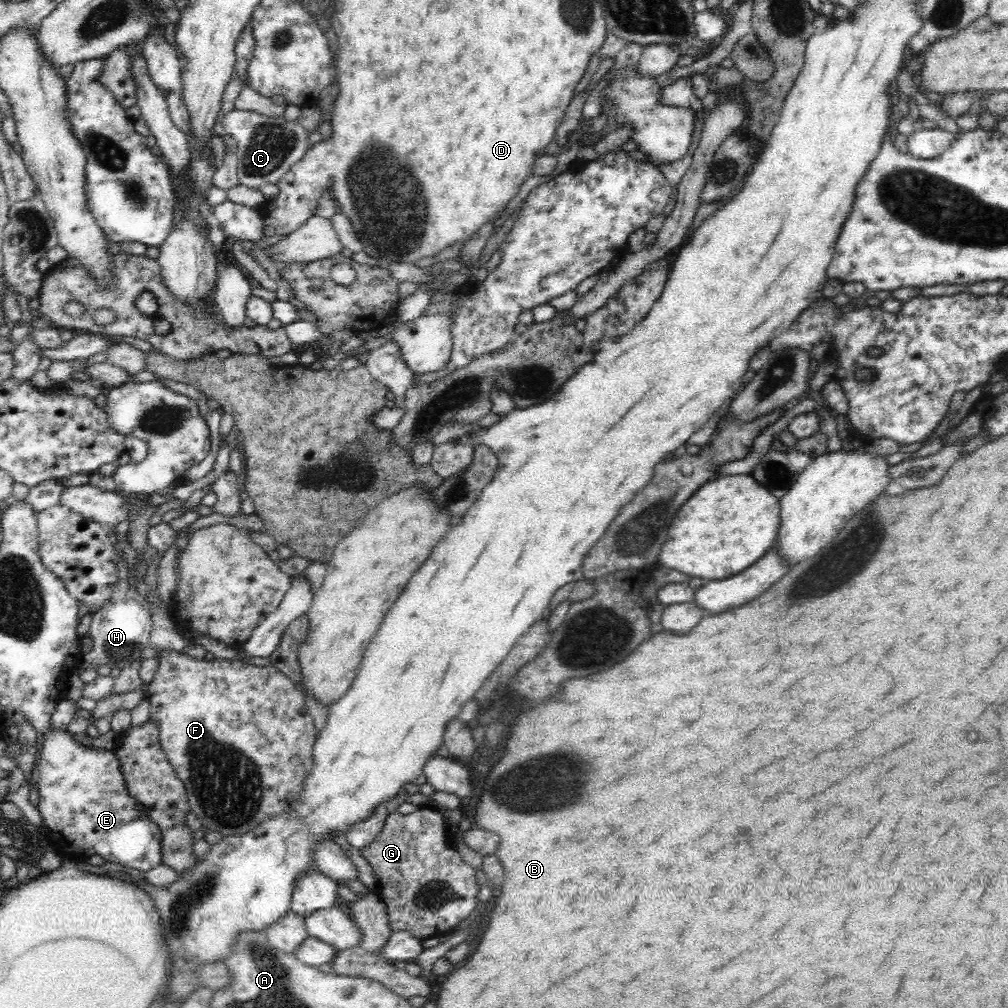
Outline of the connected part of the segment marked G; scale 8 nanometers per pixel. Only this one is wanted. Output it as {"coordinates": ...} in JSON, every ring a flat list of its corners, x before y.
{"coordinates":[[421,808,410,814,401,814,397,810,392,810,392,812,384,818,384,826,382,826,382,830,376,834,376,838,374,838,368,846,358,848,360,856,368,862,372,868,372,872,374,872,374,877,376,877,377,888,375,892,381,898,383,908,386,910,388,929,390,929,390,932,406,931,409,936,414,936,414,938,422,942,432,937,438,937,447,931,451,932,459,922,468,918,468,915,470,915,476,907,476,897,479,892,478,882,476,880,476,870,468,865,458,853,453,844,453,836,449,835,449,833,446,832,446,829,444,829,445,821,446,820,444,820,442,815,438,813,438,810,435,811,432,808]]}

